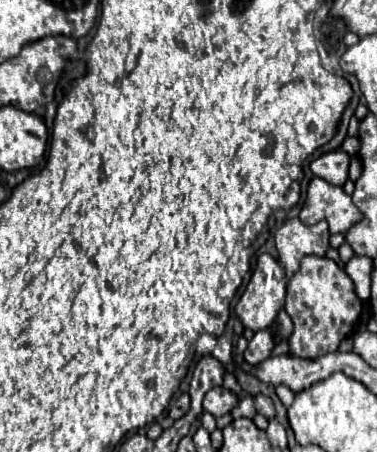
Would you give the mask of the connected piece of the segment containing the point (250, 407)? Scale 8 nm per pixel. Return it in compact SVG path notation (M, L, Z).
M246 395L244 399L240 399L238 405L232 409L232 417L234 419L240 419L240 417L253 419L256 414L254 397L251 395Z

